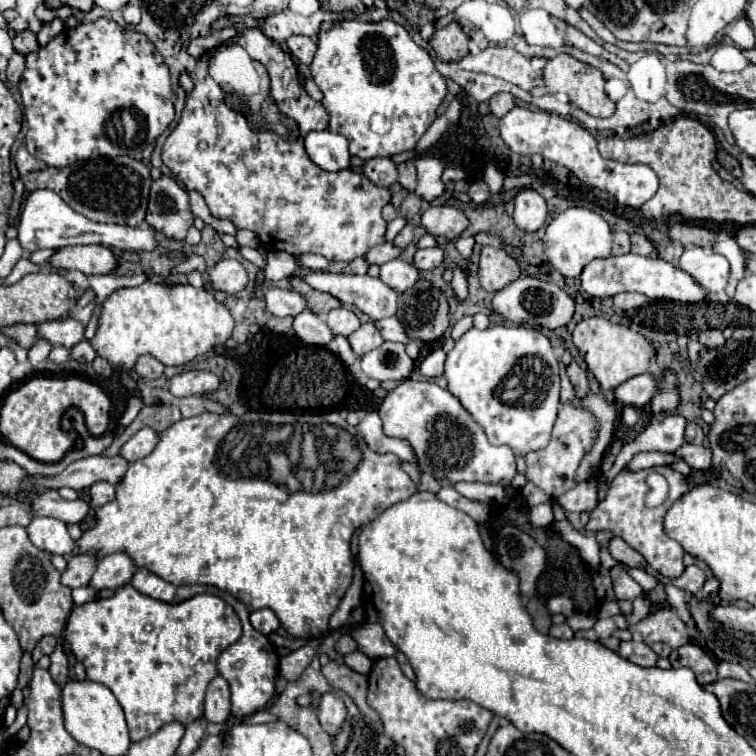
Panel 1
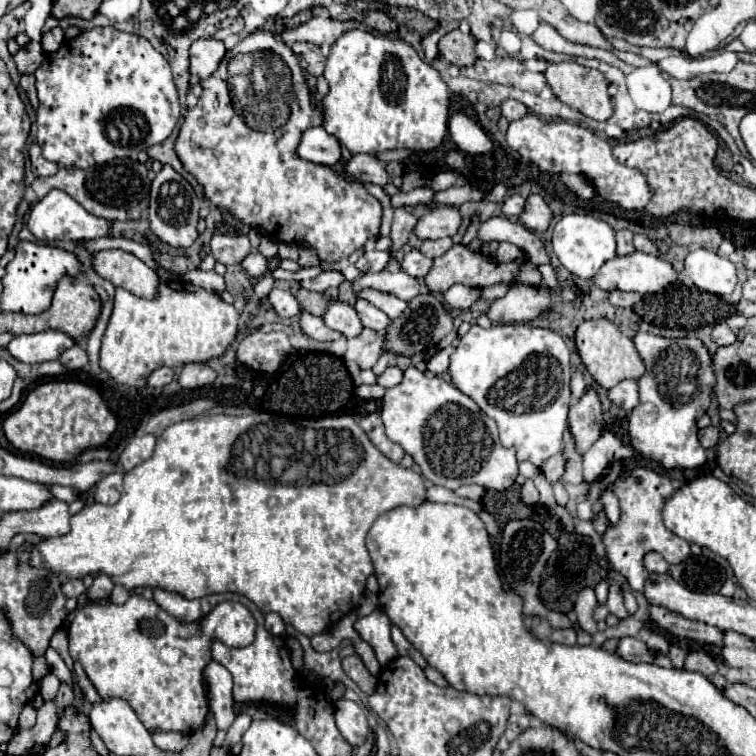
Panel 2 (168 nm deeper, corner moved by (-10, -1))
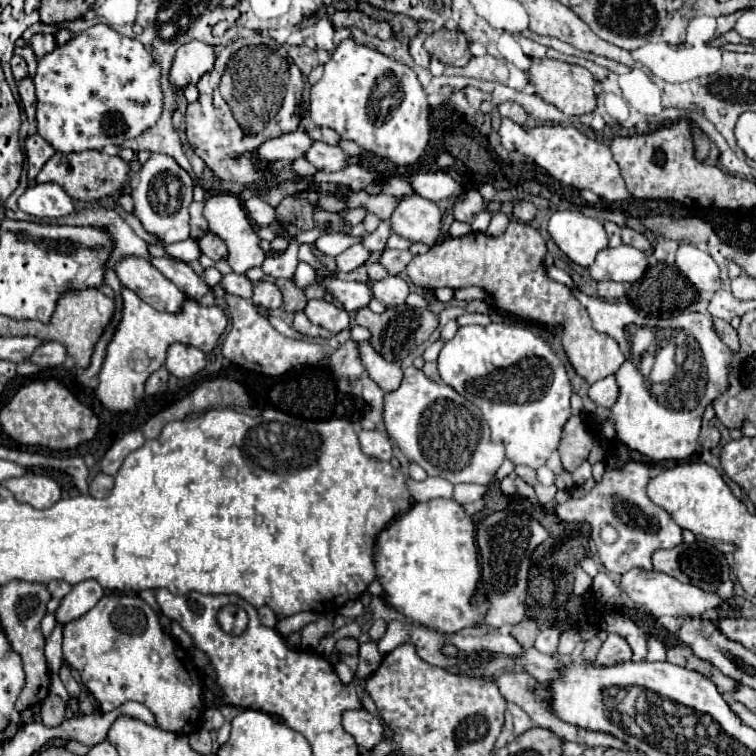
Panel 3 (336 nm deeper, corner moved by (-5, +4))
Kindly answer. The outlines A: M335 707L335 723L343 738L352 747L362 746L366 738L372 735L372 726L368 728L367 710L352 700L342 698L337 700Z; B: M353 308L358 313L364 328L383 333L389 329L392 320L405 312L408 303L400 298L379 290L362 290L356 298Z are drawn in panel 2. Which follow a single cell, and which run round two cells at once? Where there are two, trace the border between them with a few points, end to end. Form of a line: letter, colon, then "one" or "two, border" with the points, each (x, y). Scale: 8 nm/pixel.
A: one
B: two, border (357, 297), (363, 297), (375, 305), (391, 320)

